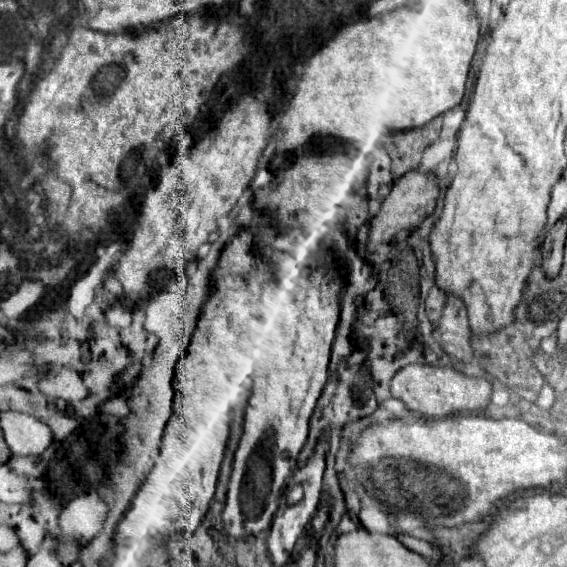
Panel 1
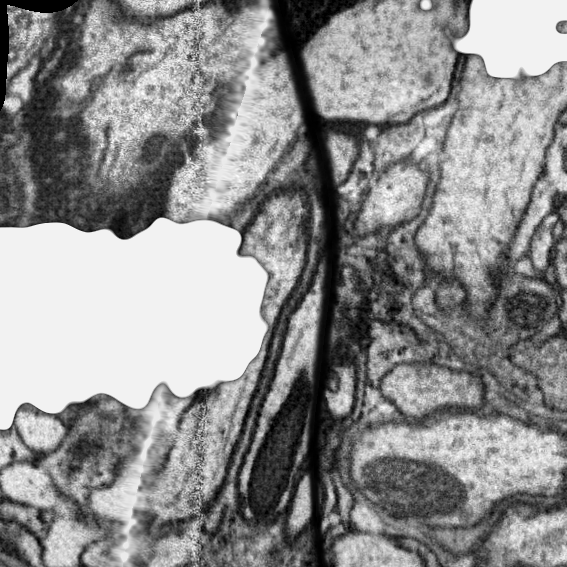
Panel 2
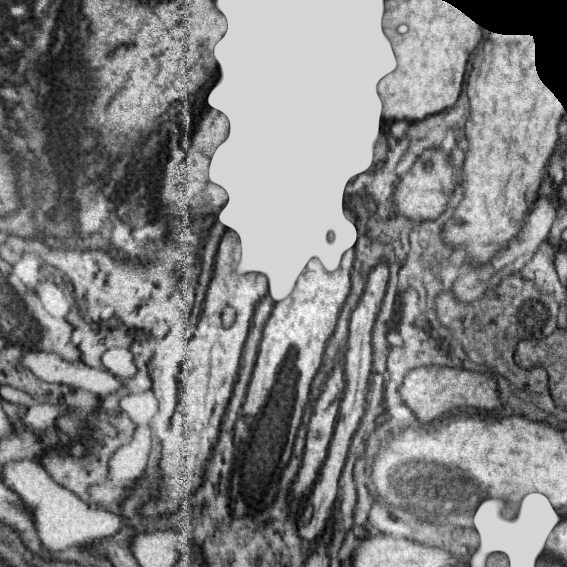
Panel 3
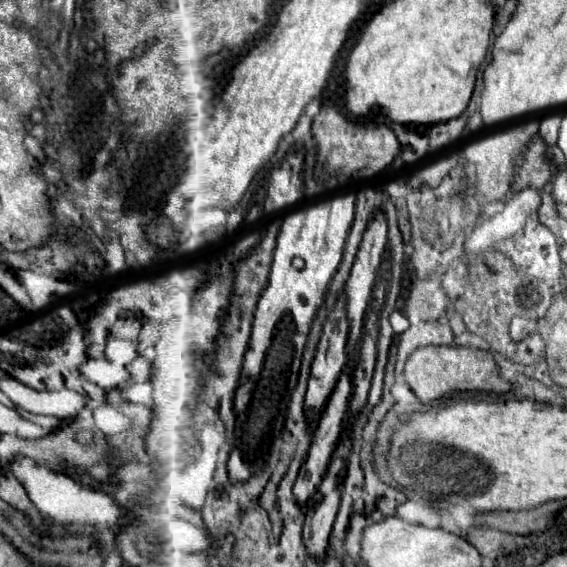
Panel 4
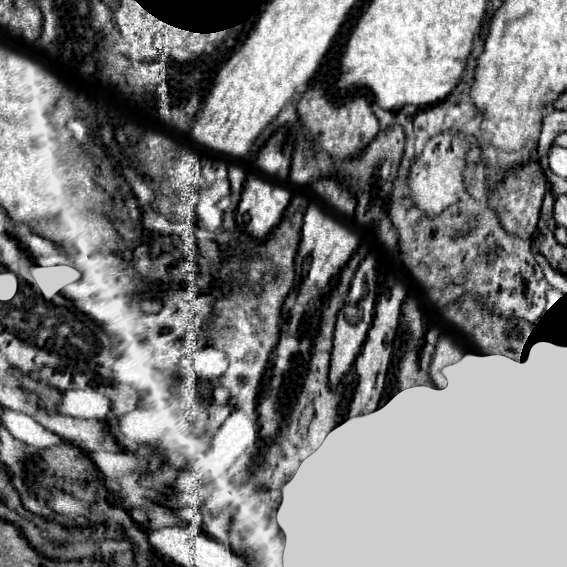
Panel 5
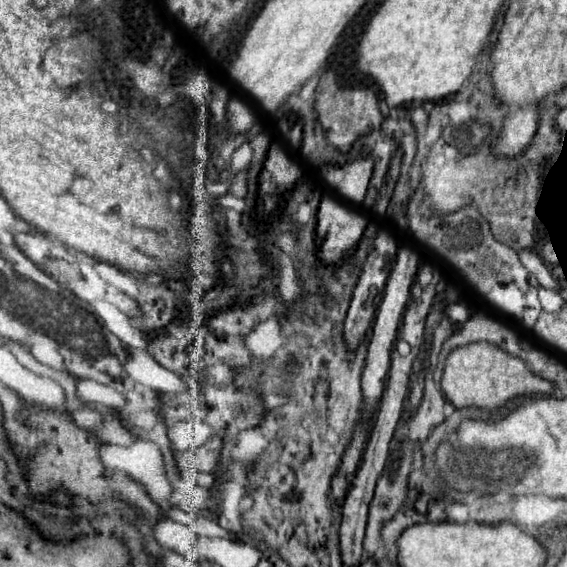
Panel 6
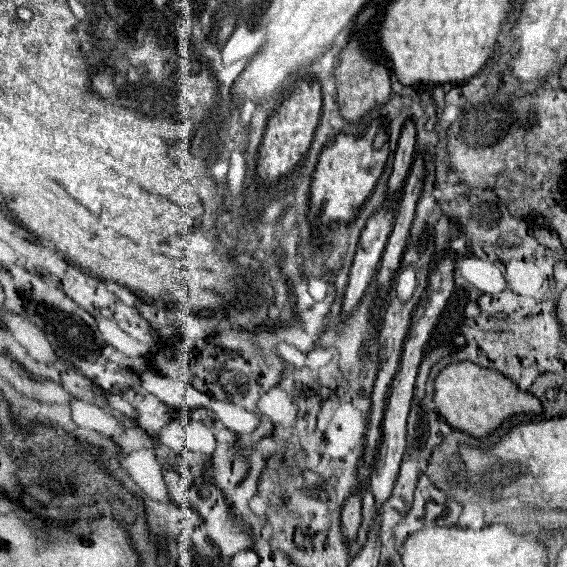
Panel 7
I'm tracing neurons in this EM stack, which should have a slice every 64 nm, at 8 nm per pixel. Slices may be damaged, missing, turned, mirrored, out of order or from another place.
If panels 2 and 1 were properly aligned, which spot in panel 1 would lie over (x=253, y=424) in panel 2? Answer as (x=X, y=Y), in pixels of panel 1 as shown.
(x=237, y=424)

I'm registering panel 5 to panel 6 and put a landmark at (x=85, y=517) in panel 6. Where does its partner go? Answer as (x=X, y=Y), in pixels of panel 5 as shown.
(x=89, y=521)

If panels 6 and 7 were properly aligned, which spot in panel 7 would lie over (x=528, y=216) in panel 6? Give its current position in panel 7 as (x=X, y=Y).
(x=544, y=200)

